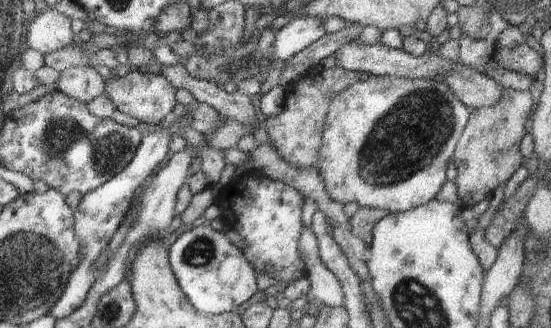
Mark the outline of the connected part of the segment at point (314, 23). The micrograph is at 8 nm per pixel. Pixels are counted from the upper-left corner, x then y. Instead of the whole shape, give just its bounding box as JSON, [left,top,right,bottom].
[270,16,326,61]

